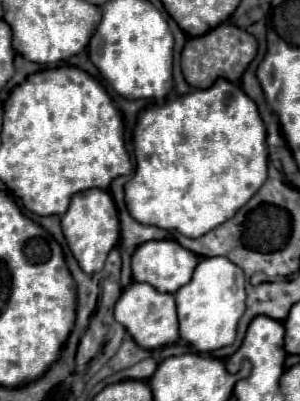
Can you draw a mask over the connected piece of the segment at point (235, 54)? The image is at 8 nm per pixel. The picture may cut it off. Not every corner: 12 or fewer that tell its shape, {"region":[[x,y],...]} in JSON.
{"region":[[222,23],[186,41],[182,73],[206,89],[238,81],[256,39]]}

